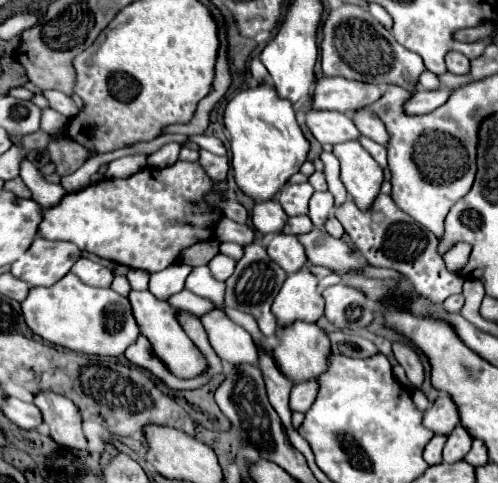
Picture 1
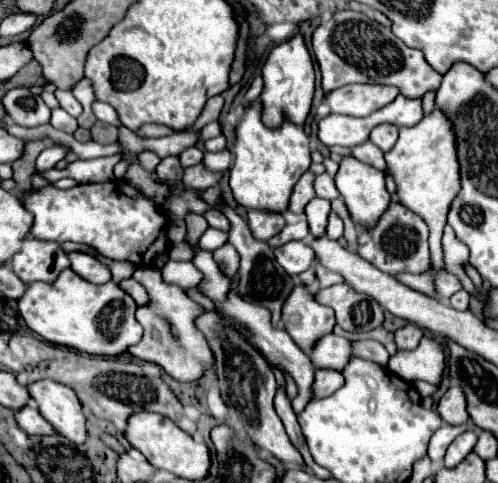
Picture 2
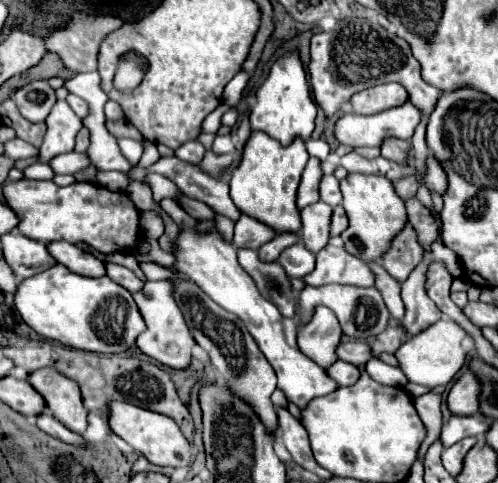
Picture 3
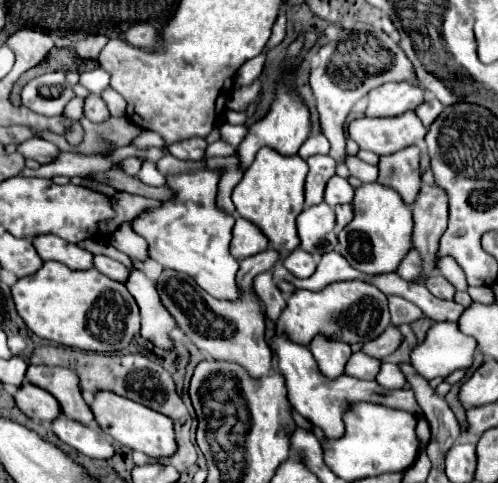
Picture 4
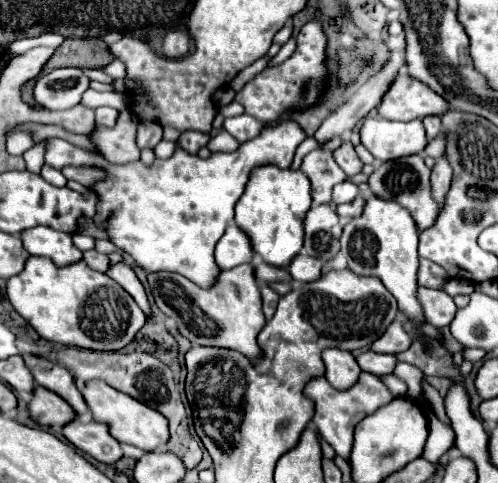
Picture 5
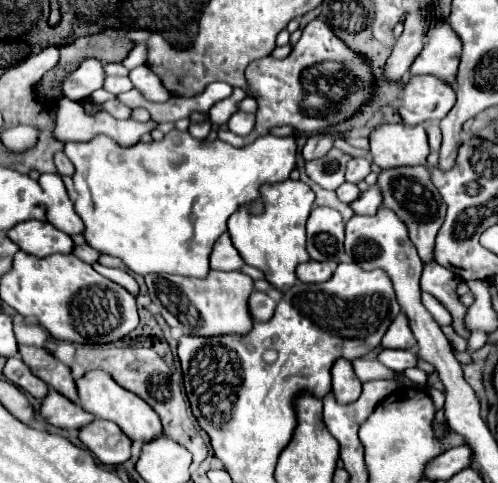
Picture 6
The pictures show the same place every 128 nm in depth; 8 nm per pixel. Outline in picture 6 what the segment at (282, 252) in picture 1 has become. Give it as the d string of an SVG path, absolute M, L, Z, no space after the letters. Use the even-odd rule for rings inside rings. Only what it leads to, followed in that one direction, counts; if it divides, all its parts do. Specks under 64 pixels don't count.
M304 262L296 268L298 280L306 282L306 284L314 284L314 282L324 282L332 278L332 268L328 264L320 264L320 262Z

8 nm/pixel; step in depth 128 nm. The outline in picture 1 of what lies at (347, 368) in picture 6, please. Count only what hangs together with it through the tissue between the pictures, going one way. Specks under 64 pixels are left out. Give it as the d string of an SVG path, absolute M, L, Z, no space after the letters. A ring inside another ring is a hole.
M308 268L290 274L272 304L272 314L280 328L296 320L318 322L324 316L324 298L318 292L318 278Z

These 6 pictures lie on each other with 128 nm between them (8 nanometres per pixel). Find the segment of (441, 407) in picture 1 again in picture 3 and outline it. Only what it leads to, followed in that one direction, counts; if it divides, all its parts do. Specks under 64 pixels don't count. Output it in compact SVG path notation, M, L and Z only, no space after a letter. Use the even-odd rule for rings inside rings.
M466 372L458 378L448 394L448 408L452 414L472 416L480 408L480 380L474 372Z

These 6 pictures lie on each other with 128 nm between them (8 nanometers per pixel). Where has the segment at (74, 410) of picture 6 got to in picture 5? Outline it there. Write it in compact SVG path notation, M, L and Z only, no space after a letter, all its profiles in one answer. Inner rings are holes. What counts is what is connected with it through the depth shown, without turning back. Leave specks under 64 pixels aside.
M36 386L34 398L30 402L30 416L40 426L60 426L62 428L64 424L68 424L76 418L76 412L56 392L52 392L44 386Z

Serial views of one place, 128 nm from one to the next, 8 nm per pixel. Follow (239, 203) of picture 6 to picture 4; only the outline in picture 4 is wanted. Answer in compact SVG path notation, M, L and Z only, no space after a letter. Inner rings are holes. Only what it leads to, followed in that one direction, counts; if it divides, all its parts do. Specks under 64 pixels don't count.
M276 94L272 110L266 114L266 118L262 118L260 122L250 126L248 136L244 138L244 142L236 150L236 156L238 156L238 162L240 162L240 170L246 170L252 164L256 152L260 148L264 148L264 146L276 150L282 156L296 154L298 148L308 138L308 132L310 132L310 112L304 106L304 102L296 94ZM30 138L22 144L18 144L18 152L24 156L24 158L34 158L38 160L40 164L50 164L58 158L60 150L58 146L54 146L52 142L48 140L42 140L42 138ZM206 166L184 174L168 174L166 186L172 190L172 198L164 200L156 208L144 208L138 212L132 220L132 230L146 238L148 258L160 262L164 268L188 274L214 298L236 300L238 262L228 252L234 216L216 206L220 176L222 170Z

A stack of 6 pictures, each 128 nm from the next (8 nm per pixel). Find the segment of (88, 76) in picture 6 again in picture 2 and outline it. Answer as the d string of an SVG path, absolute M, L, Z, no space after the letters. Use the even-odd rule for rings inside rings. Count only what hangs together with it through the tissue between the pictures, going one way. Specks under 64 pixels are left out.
M14 88L4 96L4 108L8 120L14 124L34 128L50 120L50 108L40 96L34 96L30 88Z

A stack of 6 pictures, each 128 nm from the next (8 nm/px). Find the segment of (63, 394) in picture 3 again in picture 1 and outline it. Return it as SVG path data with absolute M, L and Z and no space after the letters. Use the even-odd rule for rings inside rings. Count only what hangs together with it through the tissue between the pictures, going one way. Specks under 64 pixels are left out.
M38 392L34 404L42 412L44 422L50 426L50 436L66 448L84 450L86 438L82 432L82 420L78 408L66 396L56 392Z

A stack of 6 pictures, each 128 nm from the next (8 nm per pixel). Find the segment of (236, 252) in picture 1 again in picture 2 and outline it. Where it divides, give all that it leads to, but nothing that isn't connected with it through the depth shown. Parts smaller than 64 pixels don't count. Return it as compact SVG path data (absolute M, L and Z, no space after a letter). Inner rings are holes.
M206 228L206 230L204 230L204 234L202 234L202 236L200 236L200 240L198 240L198 248L214 252L214 250L216 250L216 248L220 248L226 240L228 240L228 234L226 234L226 232L216 230L216 228Z

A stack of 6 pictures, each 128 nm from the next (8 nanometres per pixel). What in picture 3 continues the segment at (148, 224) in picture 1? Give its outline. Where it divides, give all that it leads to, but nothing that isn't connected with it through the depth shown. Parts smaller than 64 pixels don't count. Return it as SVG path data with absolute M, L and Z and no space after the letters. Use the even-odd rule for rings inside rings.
M18 180L2 186L6 204L18 216L20 234L42 244L66 240L70 244L90 244L102 254L130 252L138 242L140 212L124 192L110 192L92 182L74 182L70 186L56 186L52 180Z

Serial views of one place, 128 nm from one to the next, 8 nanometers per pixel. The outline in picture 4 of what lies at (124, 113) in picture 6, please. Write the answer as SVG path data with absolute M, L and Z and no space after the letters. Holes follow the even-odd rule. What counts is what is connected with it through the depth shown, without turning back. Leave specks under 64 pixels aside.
M90 94L88 98L86 98L86 118L88 120L92 120L92 122L104 122L104 120L108 120L110 118L110 112L108 112L108 106L106 106L106 102L100 98L100 96L96 96L96 94Z

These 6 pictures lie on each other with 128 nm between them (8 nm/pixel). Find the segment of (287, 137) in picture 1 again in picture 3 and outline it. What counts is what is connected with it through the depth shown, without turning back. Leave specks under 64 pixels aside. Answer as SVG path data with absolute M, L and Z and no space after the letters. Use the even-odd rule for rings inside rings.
M256 132L246 142L242 162L232 172L230 180L230 198L242 214L248 214L274 232L300 232L300 210L296 206L296 190L300 176L308 162L308 152L302 140L294 140L290 146L282 146L278 140L270 138L264 132Z

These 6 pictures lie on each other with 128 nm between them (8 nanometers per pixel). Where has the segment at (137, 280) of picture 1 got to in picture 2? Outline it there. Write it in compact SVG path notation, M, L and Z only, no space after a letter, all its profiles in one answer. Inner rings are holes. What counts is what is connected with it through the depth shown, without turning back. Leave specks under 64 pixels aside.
M154 266L138 268L134 272L134 278L146 288L146 292L150 296L150 302L144 304L144 306L138 306L136 318L144 326L144 336L142 336L142 340L138 344L130 346L128 352L134 354L140 360L154 362L154 364L162 366L178 382L194 382L194 380L198 380L202 376L202 372L204 372L202 362L210 364L214 360L206 338L198 332L198 328L194 324L194 320L202 312L200 310L202 306L198 306L194 300L190 300L180 286L164 282L162 272L158 268L154 268Z

